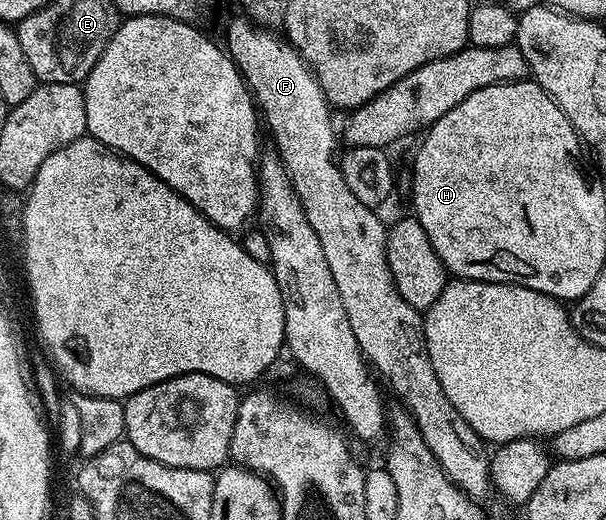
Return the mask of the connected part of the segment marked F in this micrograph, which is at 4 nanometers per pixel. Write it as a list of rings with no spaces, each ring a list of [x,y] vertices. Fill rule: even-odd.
[[[244,16],[233,18],[229,22],[229,46],[227,45],[227,53],[233,62],[237,65],[241,72],[242,78],[245,79],[246,86],[249,87],[258,107],[260,117],[269,125],[269,134],[273,137],[275,153],[281,159],[282,164],[287,168],[287,172],[291,176],[291,184],[295,184],[295,192],[299,196],[299,204],[303,204],[303,212],[307,216],[307,221],[310,222],[311,228],[315,228],[315,236],[319,236],[319,244],[323,248],[323,256],[327,256],[327,265],[331,267],[331,276],[335,280],[335,288],[339,288],[339,296],[343,300],[343,308],[347,308],[347,320],[351,320],[351,332],[355,332],[355,340],[359,344],[361,353],[365,355],[370,367],[383,379],[384,385],[394,390],[399,397],[402,398],[404,409],[408,410],[409,414],[415,420],[415,424],[419,428],[419,432],[423,436],[423,440],[427,444],[427,448],[431,448],[431,452],[435,456],[435,460],[439,460],[439,464],[443,468],[443,472],[447,472],[447,476],[453,483],[468,494],[474,500],[482,500],[488,494],[491,494],[491,483],[489,481],[489,459],[488,453],[484,454],[480,450],[483,446],[482,439],[477,437],[477,433],[471,428],[471,424],[467,424],[467,420],[463,416],[459,416],[459,412],[455,408],[455,404],[451,404],[451,400],[447,400],[447,392],[443,392],[443,384],[439,384],[439,376],[435,376],[435,368],[431,364],[431,356],[425,347],[425,323],[422,315],[411,304],[407,304],[407,300],[403,300],[403,296],[399,296],[399,288],[395,288],[395,280],[391,276],[391,268],[387,264],[387,252],[385,251],[385,236],[387,233],[386,223],[381,223],[381,218],[376,209],[367,204],[363,204],[356,198],[355,192],[351,192],[351,188],[347,188],[347,180],[343,180],[343,172],[339,165],[338,155],[333,155],[333,149],[336,148],[337,142],[339,146],[339,138],[333,135],[333,118],[329,115],[331,111],[331,103],[325,97],[323,88],[319,84],[319,80],[313,74],[312,68],[305,63],[301,58],[298,50],[291,45],[284,37],[276,38],[272,29],[264,26],[257,26],[249,21]]]

